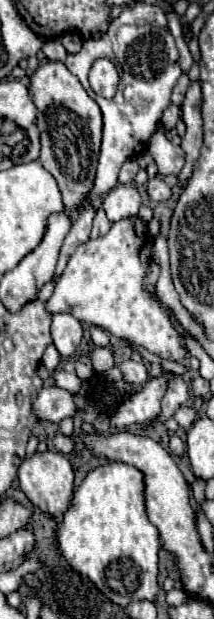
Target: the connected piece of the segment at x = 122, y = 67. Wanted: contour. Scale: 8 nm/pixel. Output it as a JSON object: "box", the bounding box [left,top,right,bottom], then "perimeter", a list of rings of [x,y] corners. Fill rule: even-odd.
{"box":[65,23,181,205],"perimeter":[[[129,23],[129,25],[121,25],[113,31],[107,31],[105,35],[101,35],[99,39],[87,39],[83,41],[81,45],[81,51],[79,53],[69,53],[67,59],[65,59],[65,65],[67,69],[79,77],[81,85],[85,87],[85,91],[89,95],[93,95],[93,99],[97,101],[97,105],[101,107],[103,111],[103,139],[101,139],[101,151],[99,151],[99,161],[97,161],[97,173],[95,173],[95,181],[93,181],[93,189],[87,193],[83,205],[87,203],[97,203],[105,193],[109,193],[111,189],[117,187],[117,175],[119,175],[119,169],[123,165],[125,159],[129,157],[137,157],[141,151],[147,149],[149,145],[149,139],[151,135],[157,131],[157,125],[159,125],[159,119],[161,119],[161,113],[165,111],[165,107],[171,103],[169,97],[171,97],[171,91],[177,83],[177,79],[181,77],[181,69],[179,69],[179,51],[175,47],[175,41],[173,41],[173,35],[171,31],[167,29],[167,25],[153,25],[153,23]],[[93,47],[105,47],[107,49],[107,59],[111,59],[119,71],[119,89],[117,93],[111,97],[111,99],[103,99],[103,97],[97,97],[93,95],[91,87],[89,87],[89,81],[87,81],[87,73],[93,65]]]}

